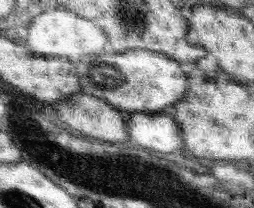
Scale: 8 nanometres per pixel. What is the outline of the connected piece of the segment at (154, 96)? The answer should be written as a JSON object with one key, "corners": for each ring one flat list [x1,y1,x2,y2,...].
{"corners":[[137,49,115,53,107,51,99,54,91,54,91,58,75,58,79,60,77,73,81,81,81,92,103,100,109,105,130,113,161,113,169,106,175,106,181,98,185,98,188,86,186,67,179,61,156,53,151,50]]}

